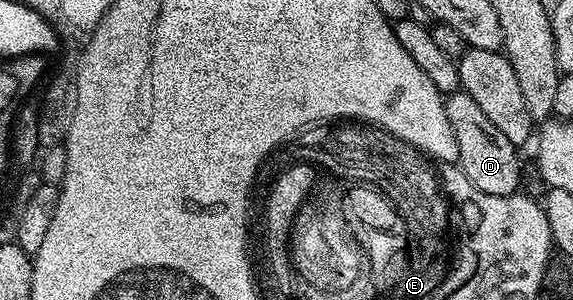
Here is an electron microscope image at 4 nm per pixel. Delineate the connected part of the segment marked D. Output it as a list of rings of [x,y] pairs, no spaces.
[[[456,90],[452,95],[444,96],[447,121],[451,121],[451,133],[455,133],[455,141],[459,145],[457,163],[461,172],[479,189],[488,195],[518,194],[521,183],[521,159],[518,148],[513,146],[494,123],[483,114],[483,109],[470,95],[463,90]]]

